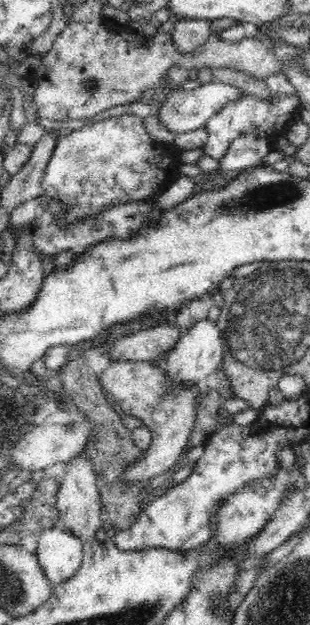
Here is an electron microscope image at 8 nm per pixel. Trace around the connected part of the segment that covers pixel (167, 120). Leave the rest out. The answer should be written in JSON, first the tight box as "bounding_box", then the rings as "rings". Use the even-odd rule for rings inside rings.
{"bounding_box":[157,82,244,133],"rings":[[[209,82],[192,90],[172,89],[162,95],[162,103],[157,113],[161,124],[173,133],[187,133],[203,127],[210,117],[219,113],[227,103],[244,95],[241,88],[223,82]]]}

